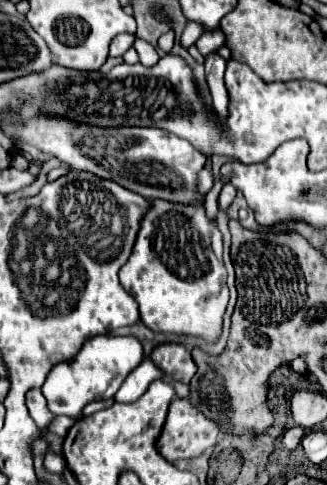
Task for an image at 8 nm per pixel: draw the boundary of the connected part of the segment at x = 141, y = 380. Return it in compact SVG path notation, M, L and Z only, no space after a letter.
M147 358L143 360L127 378L125 382L121 384L119 392L115 394L115 400L117 402L135 402L145 390L147 386L157 380L157 378L163 378L163 374L159 372L159 368L155 368L155 364Z

